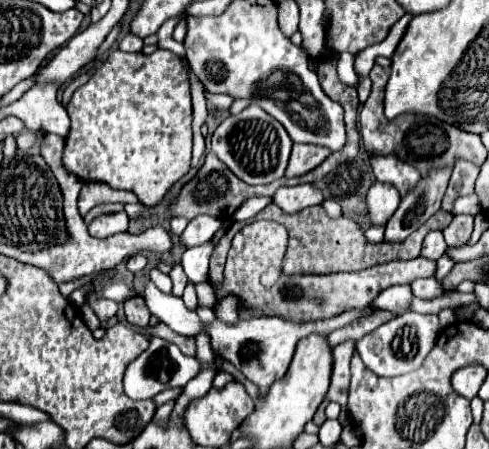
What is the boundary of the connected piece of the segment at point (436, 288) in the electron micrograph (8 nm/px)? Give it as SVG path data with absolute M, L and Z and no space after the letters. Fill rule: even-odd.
M435 277L417 279L415 283L411 283L411 289L413 289L413 295L415 295L415 297L421 297L421 299L435 299L435 297L441 297L441 295L451 293L449 289L445 291L443 281L435 279Z

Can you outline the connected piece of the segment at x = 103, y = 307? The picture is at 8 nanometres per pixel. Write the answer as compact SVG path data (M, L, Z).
M109 299L88 300L85 304L89 304L97 314L100 320L100 327L105 327L105 321L117 315L118 305Z

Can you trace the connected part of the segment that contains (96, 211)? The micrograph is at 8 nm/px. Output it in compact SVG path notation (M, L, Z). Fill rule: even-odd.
M108 203L100 206L95 206L92 208L84 217L85 223L88 226L89 221L95 217L95 215L102 215L107 213L115 213L119 209L123 209L124 205L121 203Z

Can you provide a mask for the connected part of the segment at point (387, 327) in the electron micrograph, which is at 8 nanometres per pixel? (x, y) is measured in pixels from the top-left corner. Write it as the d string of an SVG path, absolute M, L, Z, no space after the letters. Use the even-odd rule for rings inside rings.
M409 311L405 315L393 317L391 321L383 323L375 331L367 333L363 339L357 341L357 351L367 369L371 369L379 377L397 377L415 371L421 367L427 353L433 349L437 335L441 331L437 315L423 315Z

